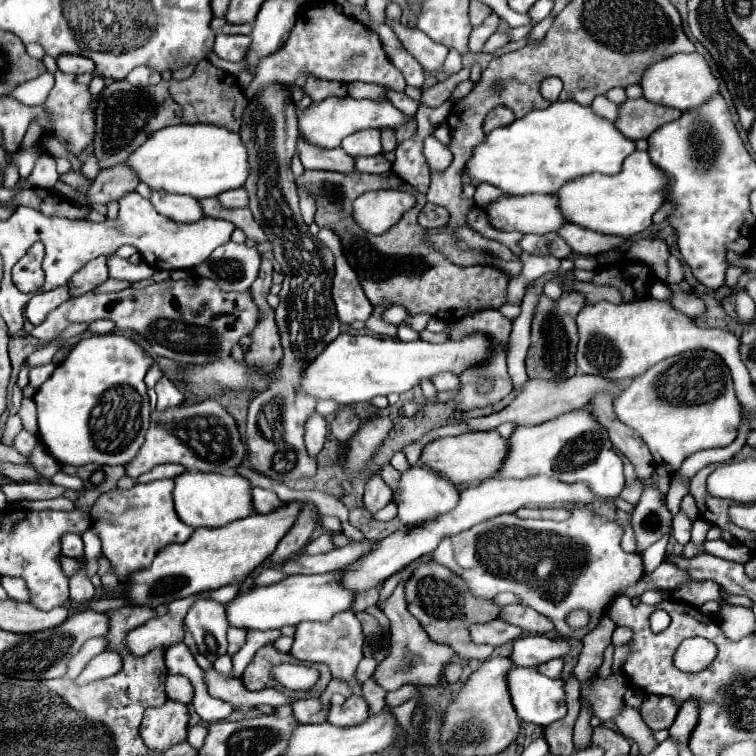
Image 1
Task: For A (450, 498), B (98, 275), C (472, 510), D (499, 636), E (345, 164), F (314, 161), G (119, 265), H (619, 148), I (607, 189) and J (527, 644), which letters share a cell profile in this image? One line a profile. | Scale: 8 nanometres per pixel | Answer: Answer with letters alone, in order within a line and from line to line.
A
B
C
D
E F
G
H
I
J

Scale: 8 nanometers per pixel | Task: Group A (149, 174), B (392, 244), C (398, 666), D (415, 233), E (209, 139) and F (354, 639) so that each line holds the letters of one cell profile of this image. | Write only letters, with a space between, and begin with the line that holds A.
A E
B D
C
F

